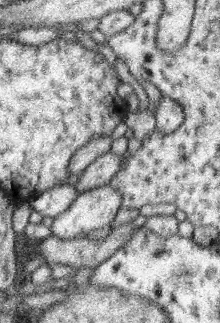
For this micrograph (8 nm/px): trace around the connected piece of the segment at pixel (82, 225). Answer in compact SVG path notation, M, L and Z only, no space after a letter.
M105 184L77 195L71 207L53 219L52 235L63 240L76 239L88 237L90 231L106 227L121 207L119 193Z

